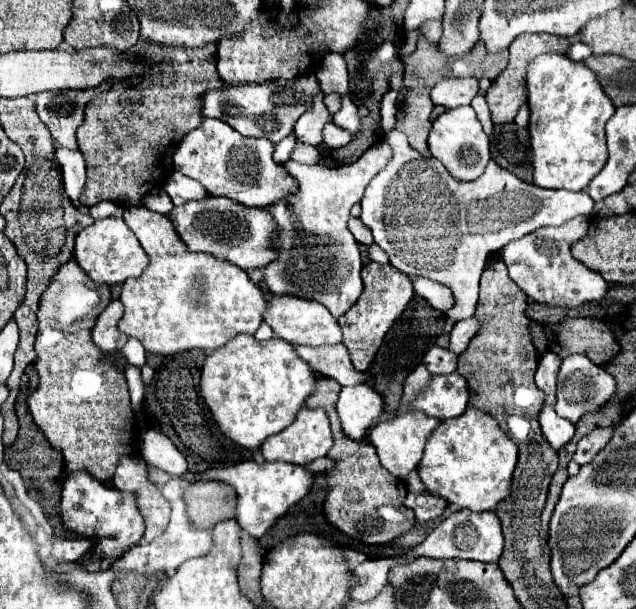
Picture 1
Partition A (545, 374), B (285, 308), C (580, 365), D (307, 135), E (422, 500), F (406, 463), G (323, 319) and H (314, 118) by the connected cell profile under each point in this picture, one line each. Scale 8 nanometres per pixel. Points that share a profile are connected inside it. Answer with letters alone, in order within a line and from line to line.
A
B G
C
D H
E
F

